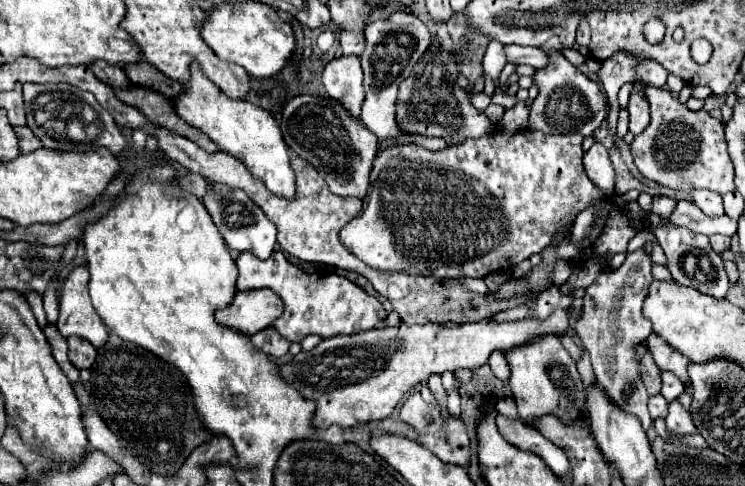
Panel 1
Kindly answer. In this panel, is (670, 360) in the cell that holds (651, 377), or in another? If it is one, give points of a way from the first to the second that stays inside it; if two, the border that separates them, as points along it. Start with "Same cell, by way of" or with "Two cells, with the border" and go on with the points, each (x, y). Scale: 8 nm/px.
Two cells, with the border (646, 346), (648, 346), (648, 349), (650, 350), (650, 353), (652, 354), (652, 357), (654, 358), (656, 365), (661, 369), (662, 373)

